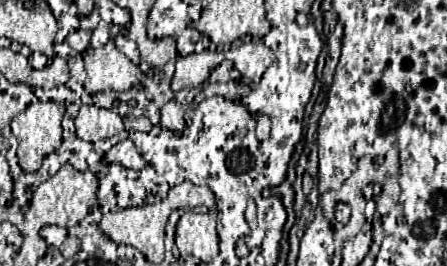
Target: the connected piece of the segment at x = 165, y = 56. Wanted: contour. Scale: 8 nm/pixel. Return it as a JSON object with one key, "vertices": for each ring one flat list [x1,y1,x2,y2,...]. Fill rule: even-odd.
{"vertices":[[149,19,147,30,147,38,141,40,141,42,136,42,142,60,152,68,163,67,176,54,176,39,174,37,163,36,164,39,155,38,161,40,149,40]]}

